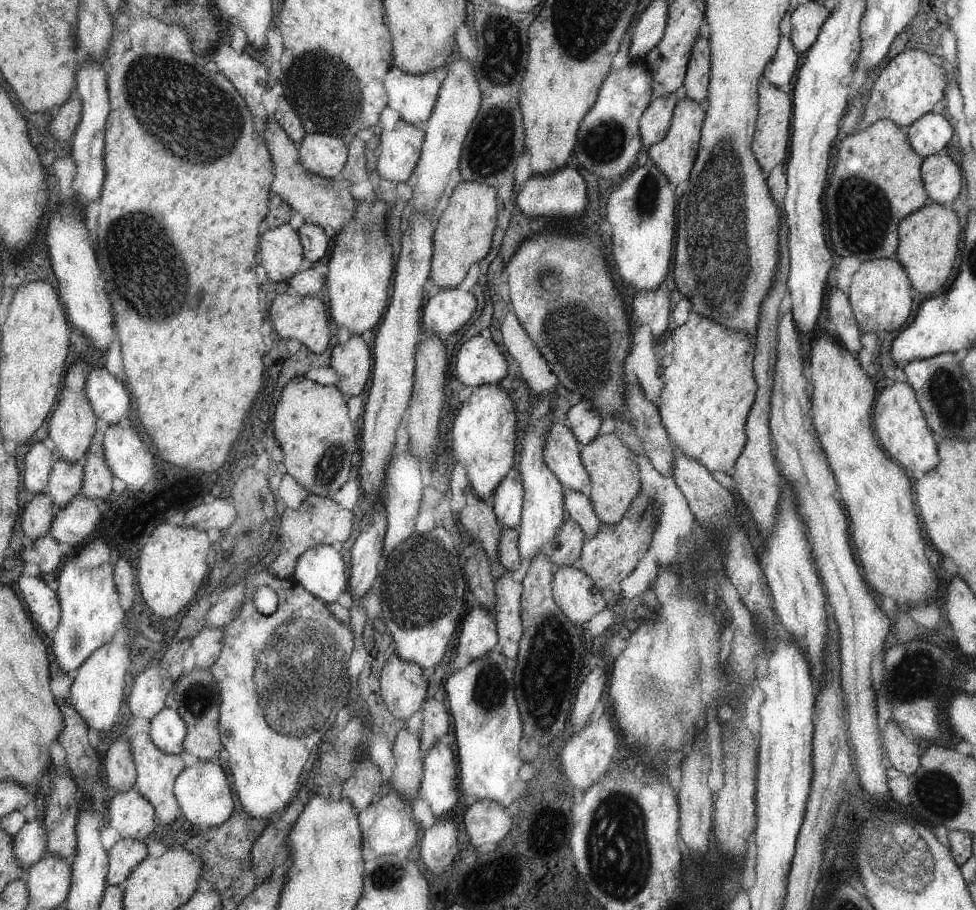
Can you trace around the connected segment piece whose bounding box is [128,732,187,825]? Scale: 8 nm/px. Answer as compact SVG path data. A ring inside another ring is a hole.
M147 732L129 736L128 742L130 742L130 752L132 752L132 760L134 760L137 772L134 789L150 801L158 822L171 825L178 816L182 816L180 814L182 807L179 802L176 802L174 786L176 778L187 768L184 760L180 755L171 755L157 746L152 746L151 736Z

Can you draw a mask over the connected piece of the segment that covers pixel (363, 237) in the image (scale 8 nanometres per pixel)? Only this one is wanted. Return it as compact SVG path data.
M382 196L372 203L357 198L355 201L354 218L332 238L332 256L324 277L332 320L348 328L352 335L361 336L366 330L372 330L384 314L394 266L390 237L384 234L384 212L388 218L388 202L384 202Z

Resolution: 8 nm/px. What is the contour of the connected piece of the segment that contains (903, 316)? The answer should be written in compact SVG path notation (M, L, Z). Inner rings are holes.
M895 258L876 259L861 264L852 276L848 300L864 335L896 332L906 324L908 316L912 314L910 281L907 271Z

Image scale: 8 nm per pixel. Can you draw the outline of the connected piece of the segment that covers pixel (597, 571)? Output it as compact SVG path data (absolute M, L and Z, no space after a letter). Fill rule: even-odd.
M639 494L624 513L622 521L614 526L602 525L594 538L585 539L579 558L582 570L595 579L596 586L600 587L600 590L608 588L612 592L619 593L621 582L624 579L631 579L638 563L650 548L661 513L660 506L662 503L658 503L655 497L649 498L645 494Z

